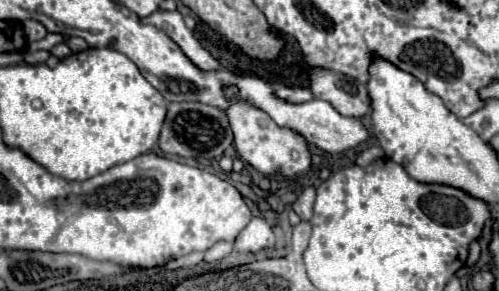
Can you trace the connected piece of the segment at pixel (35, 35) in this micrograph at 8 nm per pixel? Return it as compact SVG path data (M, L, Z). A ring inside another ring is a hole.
M25 21L23 23L23 31L25 31L27 43L29 41L41 41L47 35L47 29L41 23L37 23L37 21Z

